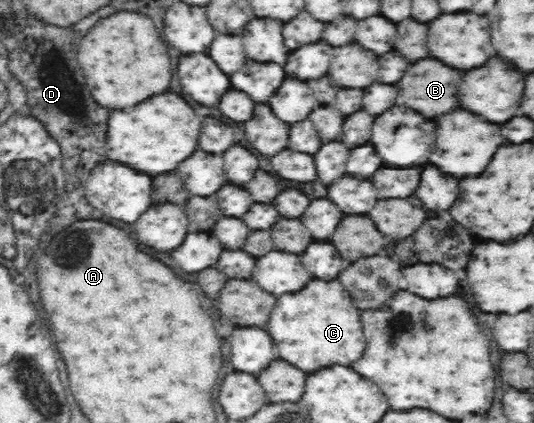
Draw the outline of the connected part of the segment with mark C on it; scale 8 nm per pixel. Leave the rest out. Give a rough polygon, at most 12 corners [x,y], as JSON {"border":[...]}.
{"border":[[338,280],[280,296],[266,330],[302,372],[364,352]]}

